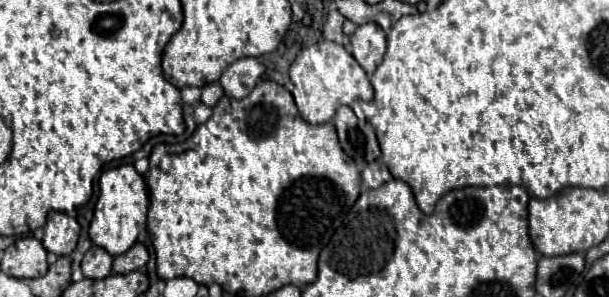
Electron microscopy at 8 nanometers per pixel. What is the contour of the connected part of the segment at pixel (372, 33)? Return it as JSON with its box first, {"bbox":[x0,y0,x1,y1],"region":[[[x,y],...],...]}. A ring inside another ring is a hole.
{"bbox":[350,22,386,76],"region":[[[374,22],[362,24],[356,28],[350,40],[352,40],[352,56],[358,60],[358,64],[364,68],[368,76],[374,74],[386,52],[384,30]]]}

